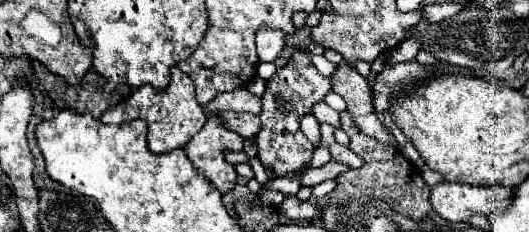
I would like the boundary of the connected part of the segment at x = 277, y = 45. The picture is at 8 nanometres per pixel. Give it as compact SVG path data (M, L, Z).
M261 29L257 33L257 57L259 61L275 61L285 47L285 35L279 29Z

